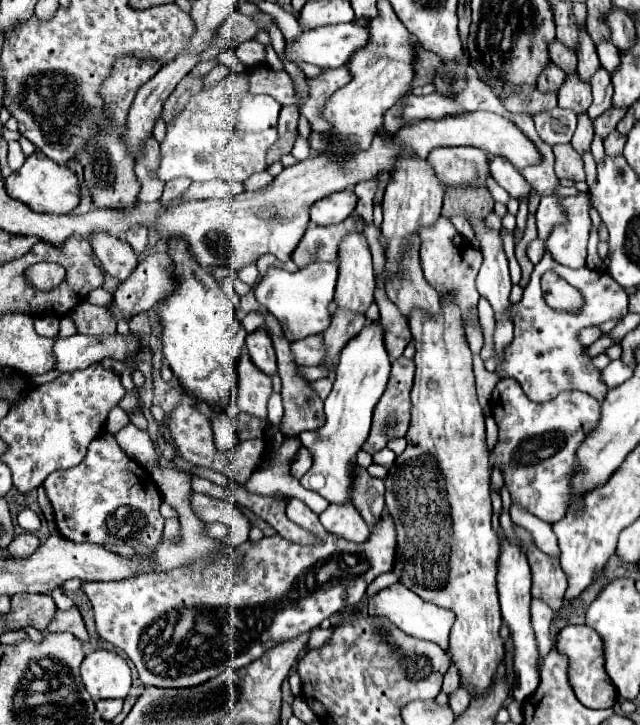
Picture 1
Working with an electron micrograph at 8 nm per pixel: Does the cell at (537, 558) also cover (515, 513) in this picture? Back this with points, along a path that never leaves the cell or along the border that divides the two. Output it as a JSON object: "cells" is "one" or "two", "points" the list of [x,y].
{"cells":"two","points":[[515,526],[521,527],[521,530],[528,531],[529,536],[532,538],[533,546],[537,550],[549,555],[549,558],[559,558]]}

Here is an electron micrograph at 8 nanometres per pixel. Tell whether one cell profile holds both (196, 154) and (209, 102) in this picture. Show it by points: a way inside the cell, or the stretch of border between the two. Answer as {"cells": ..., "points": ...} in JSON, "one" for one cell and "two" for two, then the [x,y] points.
{"cells":"one","points":[[214,121]]}

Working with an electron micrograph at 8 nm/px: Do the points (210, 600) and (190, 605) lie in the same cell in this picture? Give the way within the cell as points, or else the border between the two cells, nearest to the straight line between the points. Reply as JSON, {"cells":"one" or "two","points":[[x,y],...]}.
{"cells":"one","points":[[198,596]]}

